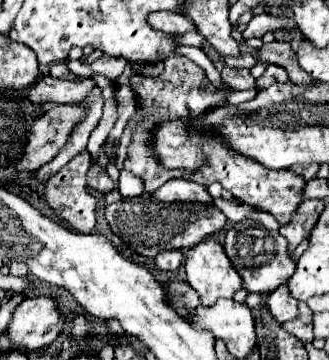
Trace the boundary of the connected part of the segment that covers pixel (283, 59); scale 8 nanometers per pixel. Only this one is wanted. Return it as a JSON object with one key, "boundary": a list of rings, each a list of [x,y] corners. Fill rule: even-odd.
{"boundary":[[[271,42],[271,44],[263,44],[259,50],[257,50],[257,60],[261,62],[273,62],[281,68],[287,70],[289,78],[295,82],[295,84],[303,84],[303,86],[309,86],[311,84],[311,78],[301,72],[299,64],[297,64],[297,56],[293,52],[293,48],[287,44],[287,42]]]}

